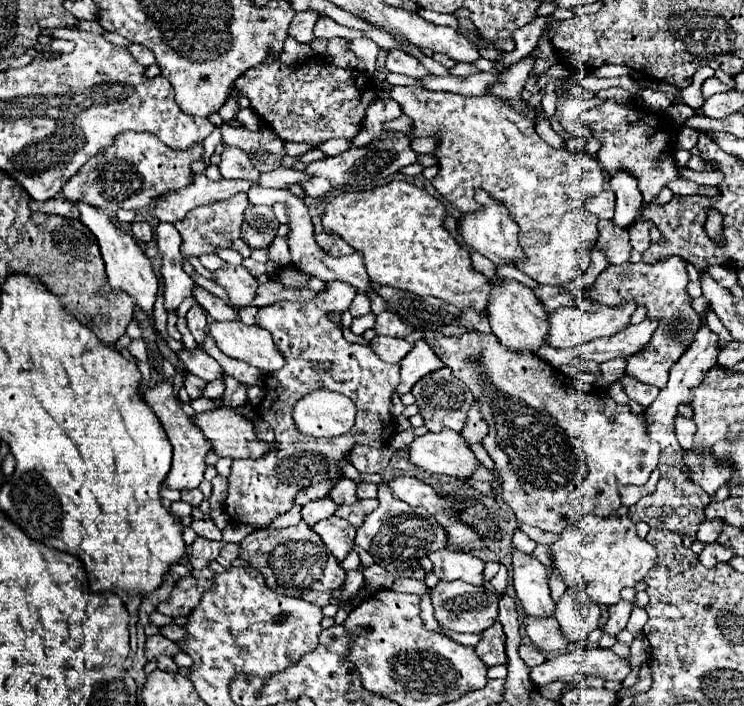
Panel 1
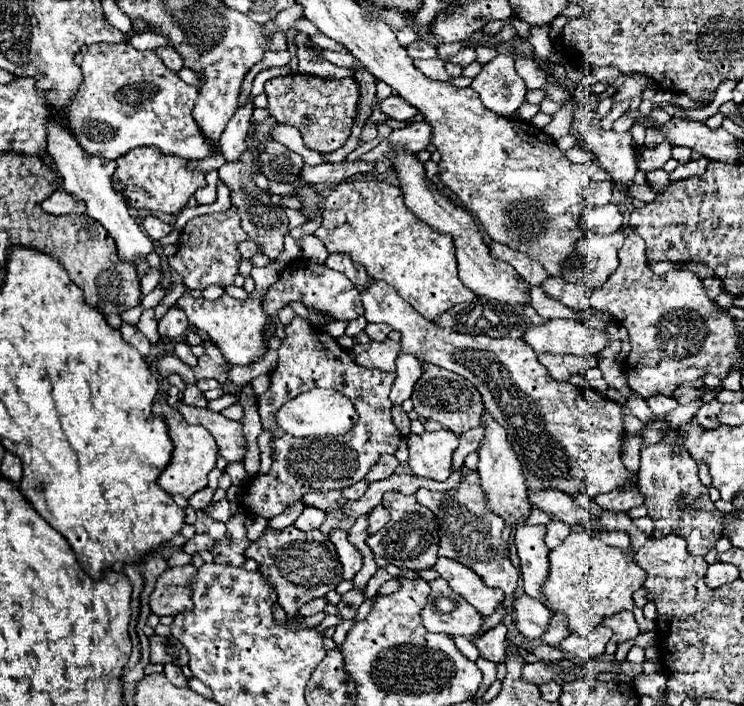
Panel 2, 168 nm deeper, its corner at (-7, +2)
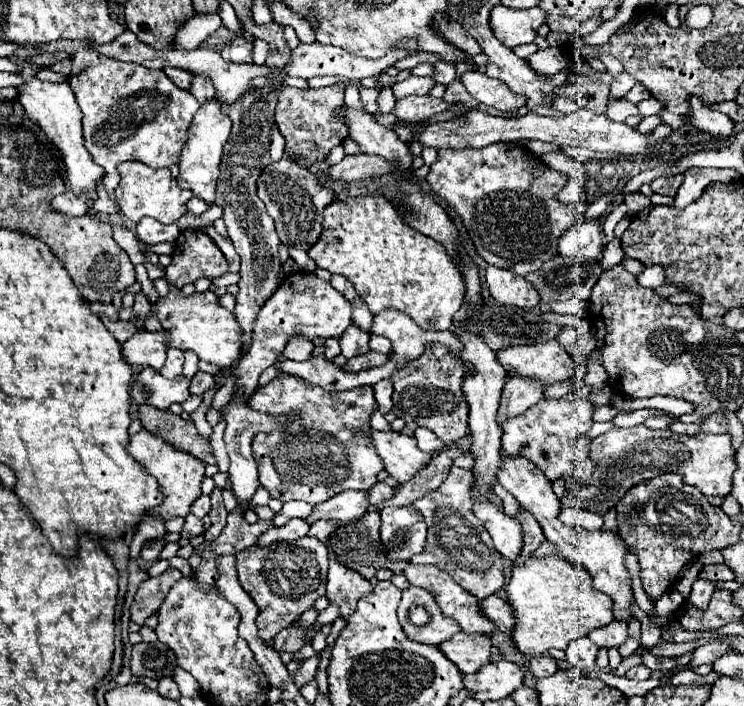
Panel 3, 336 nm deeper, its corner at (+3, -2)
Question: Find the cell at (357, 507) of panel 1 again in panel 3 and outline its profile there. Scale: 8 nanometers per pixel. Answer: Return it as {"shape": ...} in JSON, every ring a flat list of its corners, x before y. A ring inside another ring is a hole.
{"shape":[[369,511,365,513,357,523,353,525,341,525,333,531,333,555,339,563,343,563,345,567,357,571,359,575,363,575,365,579,375,577,375,573,379,569,389,569,391,573,403,573,403,569,407,567,409,561,391,561,385,553,385,547,381,547,381,537,379,537,379,527,381,527,381,517,377,511]]}

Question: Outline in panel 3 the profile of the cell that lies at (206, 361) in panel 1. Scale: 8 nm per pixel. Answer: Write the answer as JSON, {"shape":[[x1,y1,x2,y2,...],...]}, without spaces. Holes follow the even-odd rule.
{"shape":[[169,349,167,361,165,361,165,365,161,367,159,373,167,379,175,379,175,377,181,375,181,369,183,369,183,353,179,349]]}

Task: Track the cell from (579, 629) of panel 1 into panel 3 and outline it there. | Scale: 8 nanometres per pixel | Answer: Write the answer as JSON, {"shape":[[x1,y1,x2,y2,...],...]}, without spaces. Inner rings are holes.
{"shape":[[583,637,583,639,569,643,565,653,567,653,567,661,573,665,573,669,591,671,591,669,595,669,595,659,597,659,599,647,593,641,589,641,587,637]]}

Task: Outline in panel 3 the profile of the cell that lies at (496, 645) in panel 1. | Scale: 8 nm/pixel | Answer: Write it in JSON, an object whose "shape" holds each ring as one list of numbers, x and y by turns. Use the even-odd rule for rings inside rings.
{"shape":[[457,633,445,643,437,645,439,651,445,653,445,657,455,663,455,667,461,673,475,673,483,665,489,663,489,653,491,653,491,643,483,635,467,635,467,633]]}

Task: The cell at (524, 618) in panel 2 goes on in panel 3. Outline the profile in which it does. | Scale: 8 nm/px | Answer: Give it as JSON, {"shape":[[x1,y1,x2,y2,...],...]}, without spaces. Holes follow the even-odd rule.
{"shape":[[489,595,487,599,479,601,479,611,483,613,483,617,489,617,489,621,493,621,497,625,497,629,501,629,503,633,511,633,513,629,513,613,509,611,509,605,505,599,497,597,497,595]]}

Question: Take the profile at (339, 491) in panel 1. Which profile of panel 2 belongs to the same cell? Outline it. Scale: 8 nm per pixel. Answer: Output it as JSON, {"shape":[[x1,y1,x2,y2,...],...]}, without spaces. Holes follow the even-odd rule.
{"shape":[[313,491,303,495,303,503,307,507,315,505,323,511,333,511,333,509,341,509,347,503,347,499,343,499,341,491]]}

